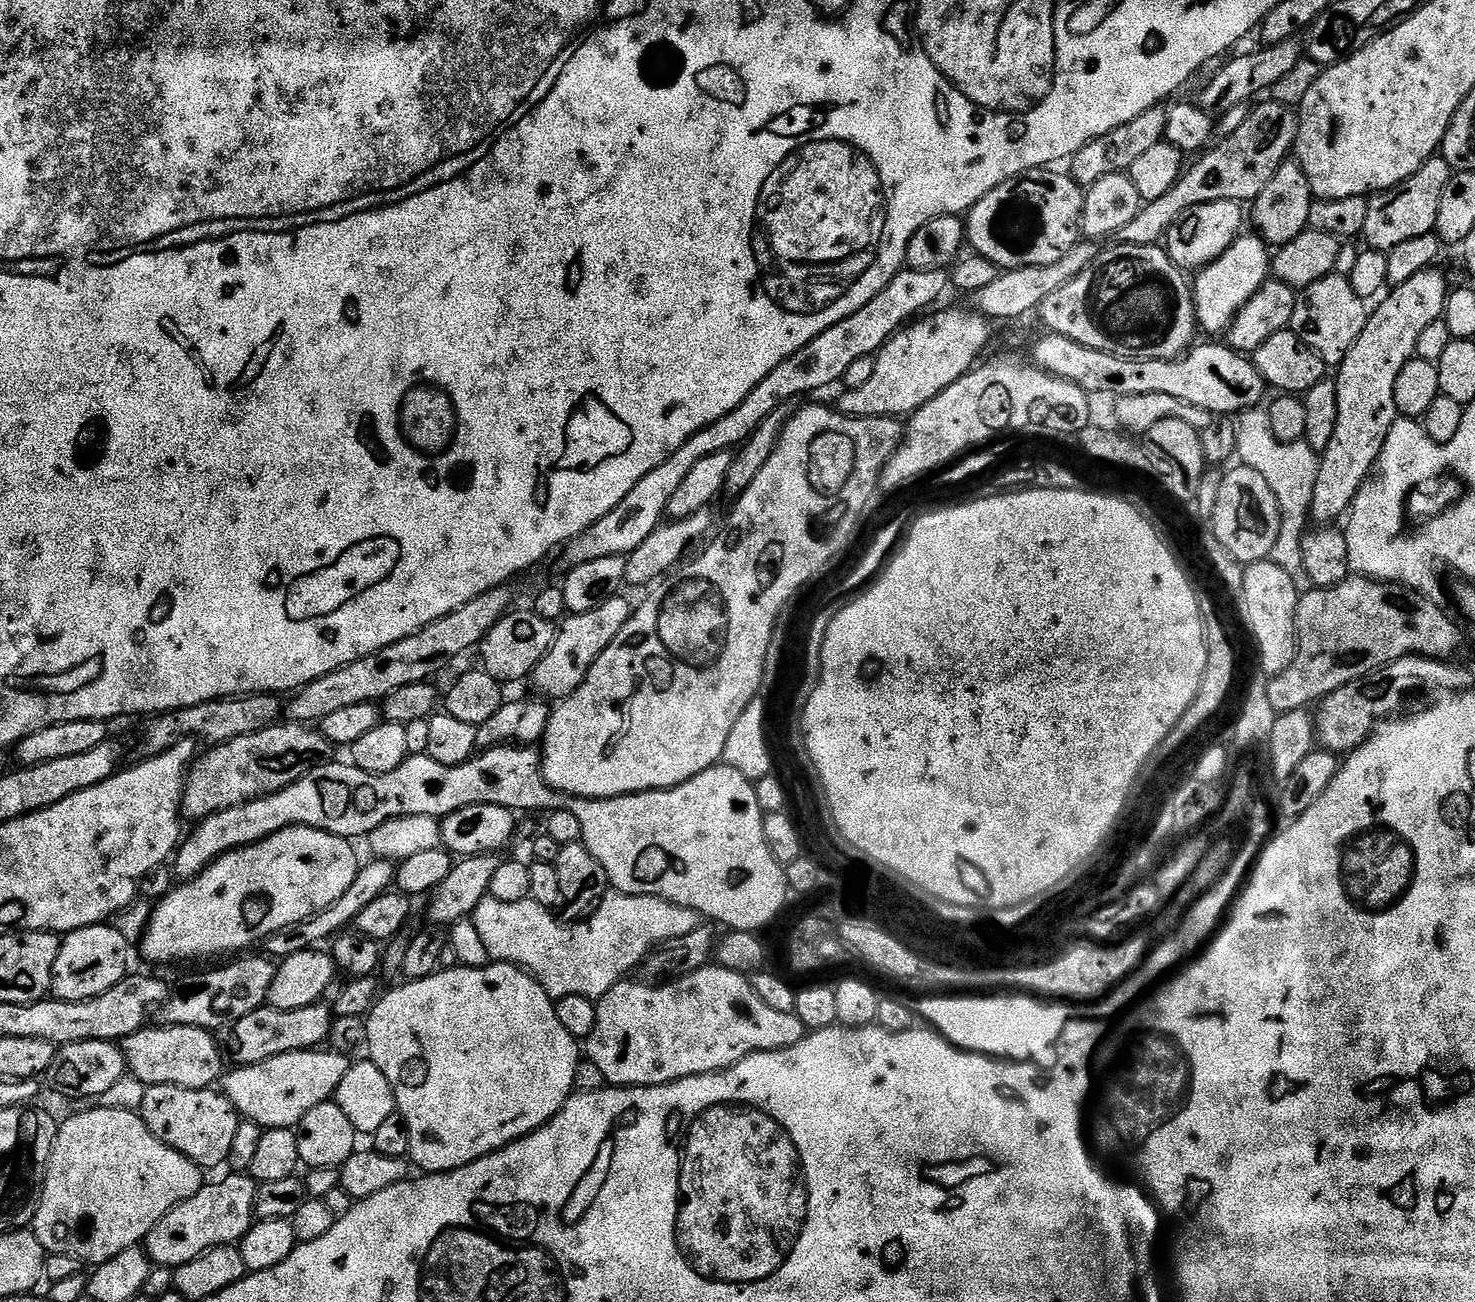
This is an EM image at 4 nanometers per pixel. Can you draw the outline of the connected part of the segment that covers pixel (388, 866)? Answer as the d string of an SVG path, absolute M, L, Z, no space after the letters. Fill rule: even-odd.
M372 858L370 860L369 864L367 861L361 867L354 882L350 882L346 894L342 894L342 898L338 898L338 902L330 902L330 906L326 906L326 910L322 910L302 922L293 922L290 926L282 926L282 930L274 930L274 934L270 934L262 941L263 951L269 957L282 961L290 954L315 949L317 946L323 945L320 944L323 940L331 941L345 931L355 921L357 914L366 910L366 906L370 906L370 902L374 902L374 898L378 898L395 885L397 865L386 859Z

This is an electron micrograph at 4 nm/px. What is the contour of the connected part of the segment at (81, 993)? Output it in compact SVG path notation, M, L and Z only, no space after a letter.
M108 922L67 933L54 962L51 995L57 1000L93 1000L98 994L106 994L110 986L118 986L129 975L128 950L130 943Z

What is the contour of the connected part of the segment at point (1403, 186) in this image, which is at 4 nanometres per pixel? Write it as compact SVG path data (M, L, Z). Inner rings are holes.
M1437 154L1429 158L1410 178L1398 182L1385 192L1373 192L1368 196L1366 210L1366 226L1362 233L1367 247L1373 252L1387 254L1394 246L1407 242L1410 238L1422 238L1422 234L1436 231L1438 222L1438 206L1442 206L1442 193L1446 190L1446 182L1450 182L1454 169L1444 161L1443 155Z

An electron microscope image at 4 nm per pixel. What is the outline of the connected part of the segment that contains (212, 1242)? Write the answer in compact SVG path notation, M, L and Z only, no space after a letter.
M228 1174L225 1180L207 1183L194 1198L172 1208L155 1224L144 1241L145 1252L153 1265L174 1270L218 1245L239 1245L254 1223L257 1187L257 1181L251 1175Z

